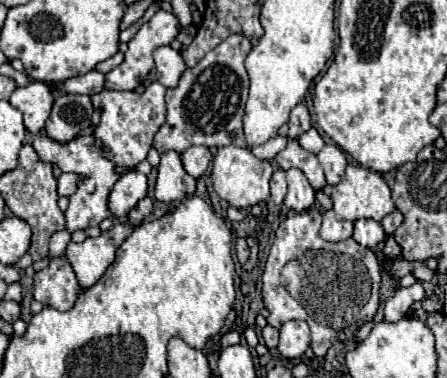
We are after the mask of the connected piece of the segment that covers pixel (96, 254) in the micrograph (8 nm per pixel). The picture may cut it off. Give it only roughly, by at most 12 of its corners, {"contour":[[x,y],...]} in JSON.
{"contour":[[146,196],[124,224],[68,244],[82,290],[114,262],[118,244],[152,212]]}

